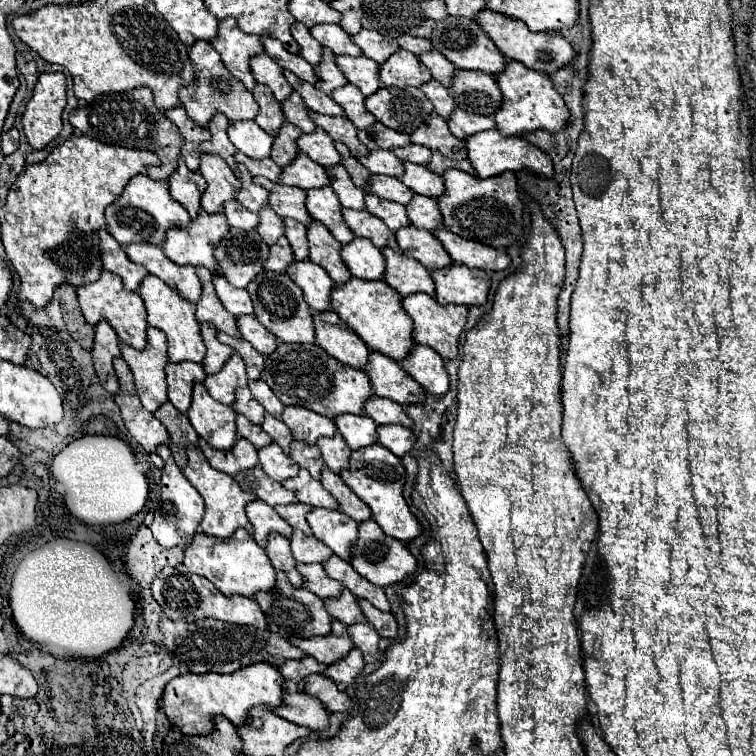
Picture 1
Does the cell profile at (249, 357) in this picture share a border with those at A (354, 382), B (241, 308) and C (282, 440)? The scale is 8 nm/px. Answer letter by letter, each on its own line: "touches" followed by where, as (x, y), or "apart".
A: touches (263, 367)
B: apart
C: apart

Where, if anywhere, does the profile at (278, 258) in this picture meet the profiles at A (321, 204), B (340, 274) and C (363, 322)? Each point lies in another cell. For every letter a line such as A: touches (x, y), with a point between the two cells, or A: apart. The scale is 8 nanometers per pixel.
A: apart
B: apart
C: apart

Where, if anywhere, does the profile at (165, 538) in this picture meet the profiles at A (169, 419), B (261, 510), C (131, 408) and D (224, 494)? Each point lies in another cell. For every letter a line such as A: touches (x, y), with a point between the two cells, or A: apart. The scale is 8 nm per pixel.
A: touches (174, 459)
B: apart
C: touches (159, 454)
D: touches (199, 495)

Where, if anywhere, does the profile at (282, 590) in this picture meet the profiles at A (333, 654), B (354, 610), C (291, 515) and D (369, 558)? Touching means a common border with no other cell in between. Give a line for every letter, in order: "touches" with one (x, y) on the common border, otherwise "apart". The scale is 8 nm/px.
A: touches (316, 635)
B: touches (327, 610)
C: apart
D: apart

